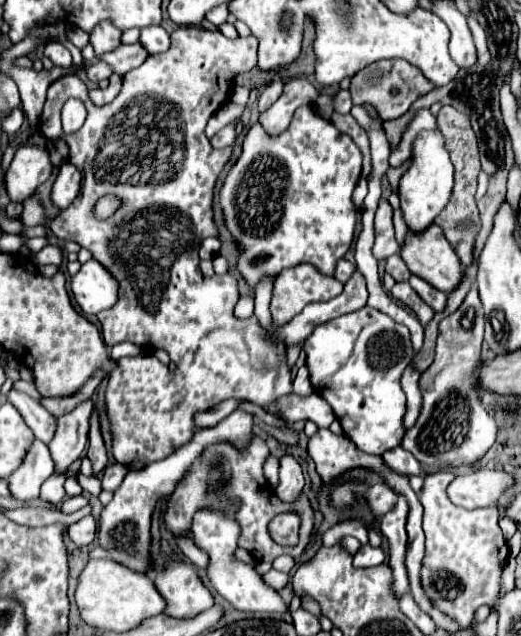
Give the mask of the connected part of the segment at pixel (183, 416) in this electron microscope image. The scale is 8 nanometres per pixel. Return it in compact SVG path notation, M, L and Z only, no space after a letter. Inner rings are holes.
M195 25L179 27L171 33L169 51L149 55L143 65L125 73L123 89L113 103L105 107L85 103L85 125L71 135L65 135L61 129L61 107L71 97L71 75L51 83L47 91L47 101L43 105L45 119L41 115L39 131L49 139L67 139L71 149L69 161L81 169L83 185L77 199L53 219L45 215L43 205L33 197L31 201L35 203L23 203L21 221L27 227L47 225L59 239L79 243L117 277L119 301L111 309L97 313L105 345L131 341L139 347L165 349L171 361L177 363L177 383L173 383L173 371L165 369L157 357L123 357L115 361L105 389L105 411L113 439L113 457L119 463L125 461L145 467L149 461L165 459L193 437L195 413L211 409L229 397L241 397L265 407L281 395L293 391L283 341L269 337L269 333L261 329L255 315L249 319L237 319L233 315L233 307L239 297L237 277L205 277L199 271L197 255L197 243L201 243L203 237L219 237L219 229L213 221L213 189L219 173L233 155L233 145L225 149L211 147L205 137L205 125L215 111L231 101L235 77L255 67L257 45L259 39L253 35L227 39L221 33ZM133 173L145 173L145 177L141 181L133 181ZM105 193L117 193L127 205L125 211L113 215L113 219L99 221L93 219L93 211L89 209Z

